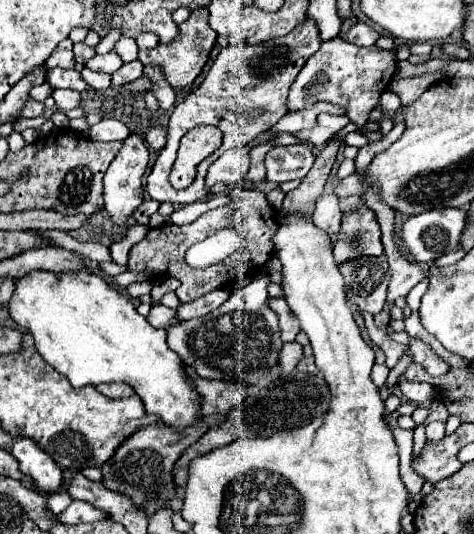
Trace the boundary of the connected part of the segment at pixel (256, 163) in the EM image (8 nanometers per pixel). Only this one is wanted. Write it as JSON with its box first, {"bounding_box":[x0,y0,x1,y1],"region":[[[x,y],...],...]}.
{"bounding_box":[246,145,272,183],"region":[[[258,145],[250,151],[250,171],[246,175],[248,183],[260,183],[266,179],[266,167],[264,167],[264,155],[272,149],[272,145]]]}

